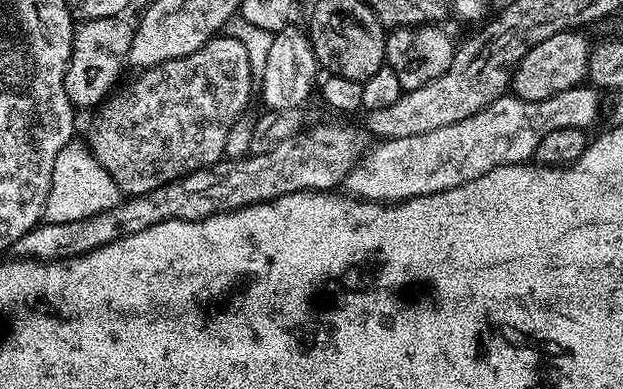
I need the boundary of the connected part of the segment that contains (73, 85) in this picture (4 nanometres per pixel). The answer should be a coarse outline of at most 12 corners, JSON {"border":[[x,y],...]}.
{"border":[[132,23],[76,29],[65,76],[72,106],[95,106],[125,70]]}

